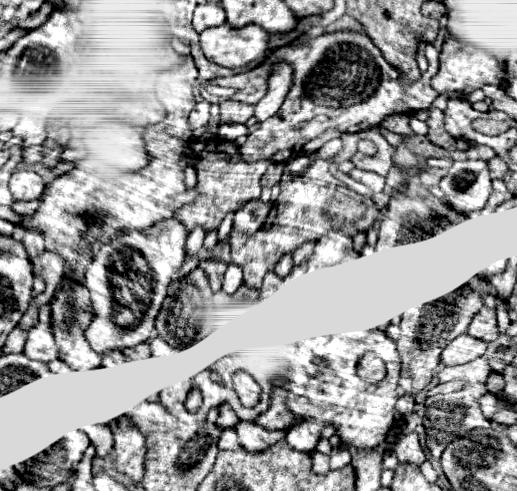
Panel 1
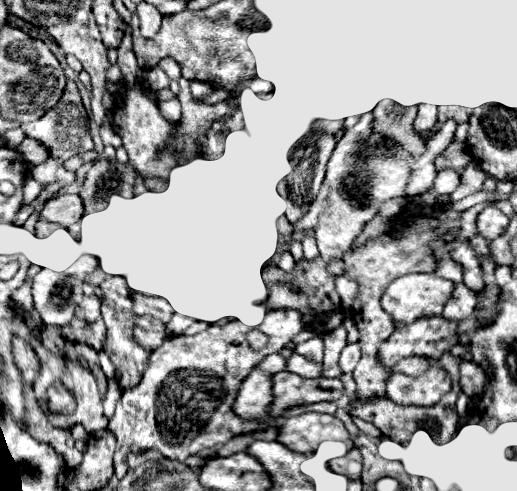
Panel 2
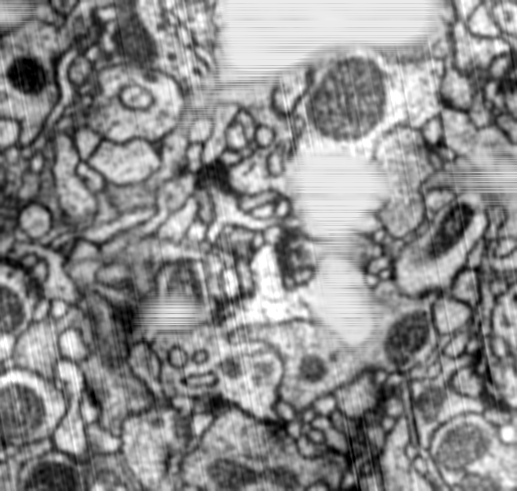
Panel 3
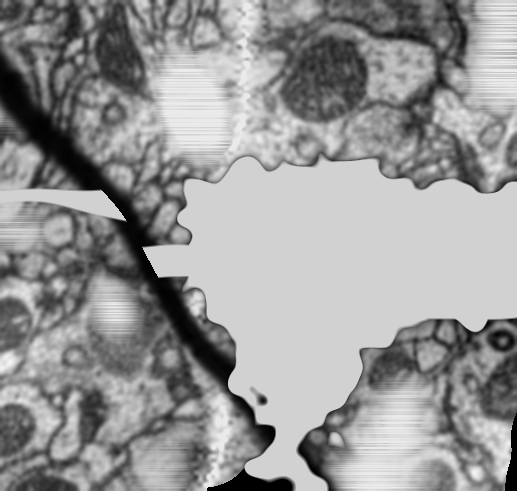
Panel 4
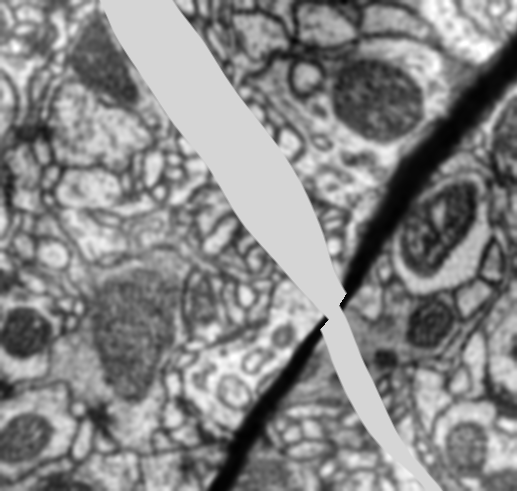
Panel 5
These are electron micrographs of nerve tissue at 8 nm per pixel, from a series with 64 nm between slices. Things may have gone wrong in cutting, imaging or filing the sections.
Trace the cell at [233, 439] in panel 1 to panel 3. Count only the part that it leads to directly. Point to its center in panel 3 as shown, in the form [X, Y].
[200, 423]

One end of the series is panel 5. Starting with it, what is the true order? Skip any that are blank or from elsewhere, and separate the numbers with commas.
5, 4, 3, 2, 1

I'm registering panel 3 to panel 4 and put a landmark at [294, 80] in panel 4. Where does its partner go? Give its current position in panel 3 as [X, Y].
[320, 94]

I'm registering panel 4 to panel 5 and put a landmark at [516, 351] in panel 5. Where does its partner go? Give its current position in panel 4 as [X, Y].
[474, 402]

